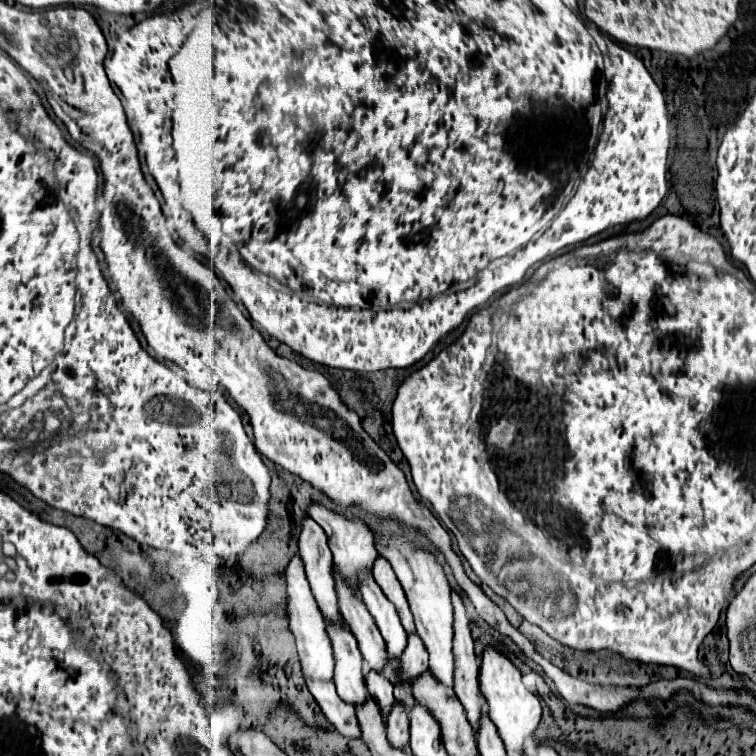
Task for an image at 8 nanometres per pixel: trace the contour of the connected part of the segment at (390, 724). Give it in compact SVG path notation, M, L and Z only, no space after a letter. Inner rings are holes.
M394 704L388 718L386 718L386 730L388 730L388 740L394 748L406 750L408 748L408 738L410 738L410 722L408 722L408 712L402 704Z

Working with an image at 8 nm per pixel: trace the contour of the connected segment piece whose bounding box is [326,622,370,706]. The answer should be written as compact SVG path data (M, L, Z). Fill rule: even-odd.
M326 622L326 630L332 638L334 660L336 660L336 672L334 672L336 692L348 704L362 706L370 698L370 694L366 692L366 680L362 672L364 660L358 650L358 642L354 640L354 634L346 628L338 628Z

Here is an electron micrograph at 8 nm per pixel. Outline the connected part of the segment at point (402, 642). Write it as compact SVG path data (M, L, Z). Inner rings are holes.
M362 572L360 580L362 580L362 600L368 608L368 612L374 616L376 626L380 628L380 634L386 640L392 660L400 662L402 652L406 650L408 634L402 628L402 622L398 620L398 612L396 612L394 604L390 604L390 600L386 600L386 596L378 588L378 584L374 582L370 572Z

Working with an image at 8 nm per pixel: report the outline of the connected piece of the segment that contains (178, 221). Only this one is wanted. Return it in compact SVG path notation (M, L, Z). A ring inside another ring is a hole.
M188 6L186 10L176 10L176 12L166 12L166 14L154 14L148 16L146 20L138 22L124 34L120 34L114 54L110 58L108 70L110 70L110 80L120 88L122 96L126 98L128 104L128 114L134 120L134 126L140 132L140 144L146 152L146 164L148 172L154 176L158 182L166 206L170 208L174 226L178 230L180 240L184 242L186 248L192 252L204 254L208 250L208 238L202 230L196 228L194 220L190 220L190 212L182 208L180 204L180 192L178 192L178 182L176 182L176 172L174 172L174 148L172 148L172 138L170 138L170 128L172 120L168 116L170 108L166 106L166 100L172 96L172 76L168 72L168 60L176 52L176 48L188 38L188 32L192 30L194 14L200 10L200 6Z

